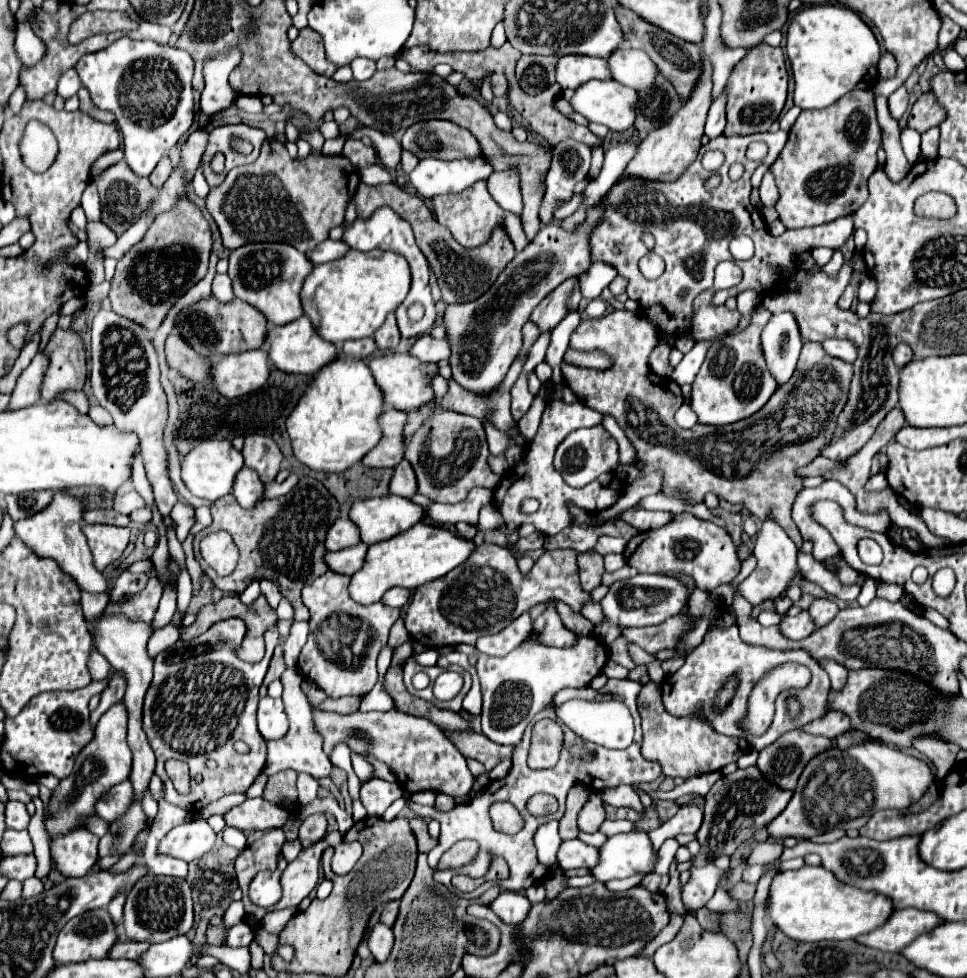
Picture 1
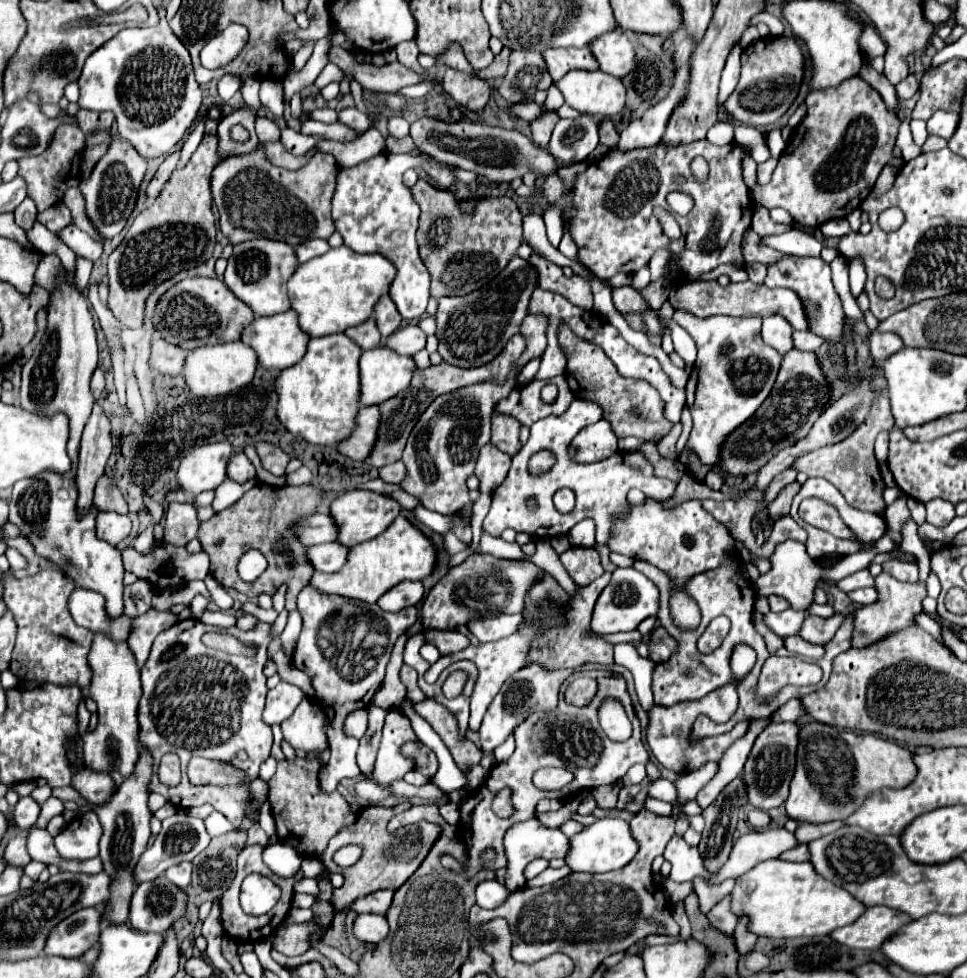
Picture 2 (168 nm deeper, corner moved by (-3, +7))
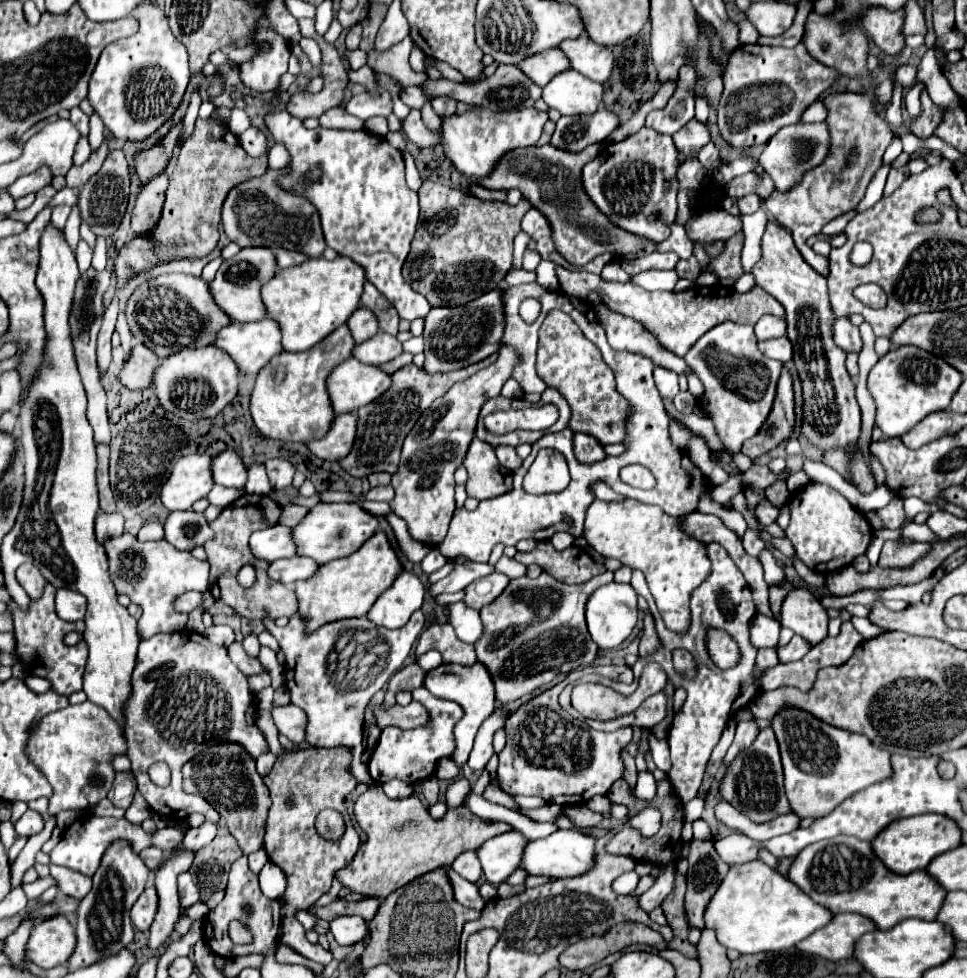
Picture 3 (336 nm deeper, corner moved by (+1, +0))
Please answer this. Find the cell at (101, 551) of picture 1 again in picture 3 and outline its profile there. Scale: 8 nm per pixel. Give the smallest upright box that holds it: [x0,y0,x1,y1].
[96,512,124,544]

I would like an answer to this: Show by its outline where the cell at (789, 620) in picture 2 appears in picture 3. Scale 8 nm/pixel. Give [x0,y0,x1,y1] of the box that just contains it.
[750,614,780,648]

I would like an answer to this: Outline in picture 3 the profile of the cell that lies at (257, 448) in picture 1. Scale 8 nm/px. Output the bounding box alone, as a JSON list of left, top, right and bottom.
[264,458,296,490]

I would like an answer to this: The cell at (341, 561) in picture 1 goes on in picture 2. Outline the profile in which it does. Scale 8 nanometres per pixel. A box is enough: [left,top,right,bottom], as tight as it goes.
[306,541,348,573]

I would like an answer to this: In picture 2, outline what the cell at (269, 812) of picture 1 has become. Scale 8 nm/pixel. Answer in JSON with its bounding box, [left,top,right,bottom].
[138,619,272,819]

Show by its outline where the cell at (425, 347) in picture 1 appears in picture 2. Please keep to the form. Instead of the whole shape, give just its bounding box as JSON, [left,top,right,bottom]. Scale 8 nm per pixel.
[384,325,426,355]

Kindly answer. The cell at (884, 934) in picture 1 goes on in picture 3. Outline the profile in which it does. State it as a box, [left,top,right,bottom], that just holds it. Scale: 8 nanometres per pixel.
[798,912,878,960]

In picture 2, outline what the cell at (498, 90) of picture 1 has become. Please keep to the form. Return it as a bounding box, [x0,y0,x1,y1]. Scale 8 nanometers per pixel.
[442,69,492,111]

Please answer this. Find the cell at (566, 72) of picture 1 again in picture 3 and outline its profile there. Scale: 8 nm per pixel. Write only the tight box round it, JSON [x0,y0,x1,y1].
[520,48,570,86]

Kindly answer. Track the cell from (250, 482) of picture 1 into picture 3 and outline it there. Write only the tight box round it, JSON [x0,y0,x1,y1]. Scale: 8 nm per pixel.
[212,450,248,488]

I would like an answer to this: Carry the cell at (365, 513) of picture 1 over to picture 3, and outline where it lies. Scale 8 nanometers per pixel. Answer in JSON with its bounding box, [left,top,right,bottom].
[294,502,378,564]

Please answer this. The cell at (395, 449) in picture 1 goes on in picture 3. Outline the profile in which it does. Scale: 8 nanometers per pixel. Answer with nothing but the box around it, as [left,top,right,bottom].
[308,414,358,462]

